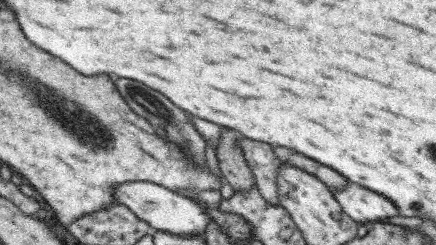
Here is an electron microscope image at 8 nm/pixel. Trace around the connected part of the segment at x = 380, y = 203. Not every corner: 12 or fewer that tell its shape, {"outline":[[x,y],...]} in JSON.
{"outline":[[353,182],[331,193],[358,223],[398,215],[389,198]]}

